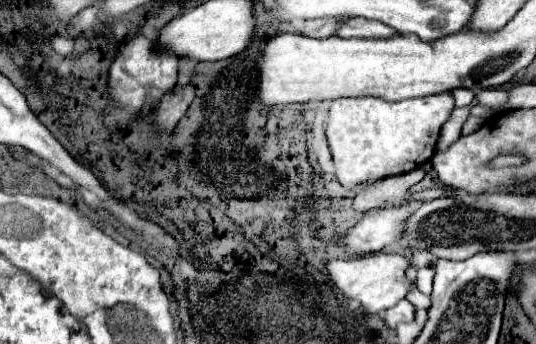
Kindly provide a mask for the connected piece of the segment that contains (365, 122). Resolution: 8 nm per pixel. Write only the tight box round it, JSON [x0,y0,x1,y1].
[324,92,452,188]

